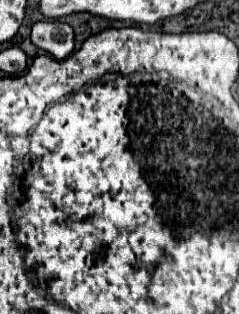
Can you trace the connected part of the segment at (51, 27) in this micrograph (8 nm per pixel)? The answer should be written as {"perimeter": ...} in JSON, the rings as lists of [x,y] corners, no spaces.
{"perimeter":[[[58,20],[36,22],[30,32],[30,40],[36,48],[46,50],[54,58],[62,60],[74,50],[74,30]]]}

